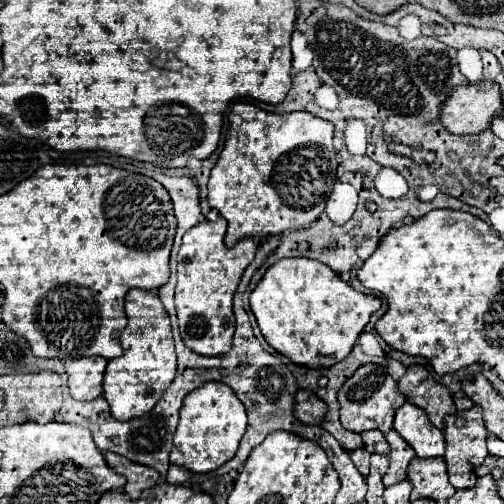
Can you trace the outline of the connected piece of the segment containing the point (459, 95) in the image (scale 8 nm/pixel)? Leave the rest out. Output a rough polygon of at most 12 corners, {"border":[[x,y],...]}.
{"border":[[499,84],[457,86],[441,104],[453,134],[489,128],[501,104]]}

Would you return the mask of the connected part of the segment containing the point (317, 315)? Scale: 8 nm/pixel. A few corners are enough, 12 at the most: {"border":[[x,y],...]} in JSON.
{"border":[[311,258],[273,264],[249,304],[305,368],[347,358],[377,296]]}

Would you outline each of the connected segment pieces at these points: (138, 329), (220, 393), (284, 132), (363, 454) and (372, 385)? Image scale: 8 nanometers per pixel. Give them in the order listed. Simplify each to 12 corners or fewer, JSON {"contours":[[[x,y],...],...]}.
{"contours":[[[157,294],[125,298],[123,356],[103,398],[121,422],[153,410],[177,364]],[[207,382],[183,400],[171,464],[213,472],[247,428],[235,392]],[[249,102],[207,202],[241,238],[309,228],[333,192],[333,124]],[[365,448],[351,452],[355,468],[369,474],[369,454]],[[361,366],[337,394],[351,432],[393,426],[405,404],[385,366]]]}

